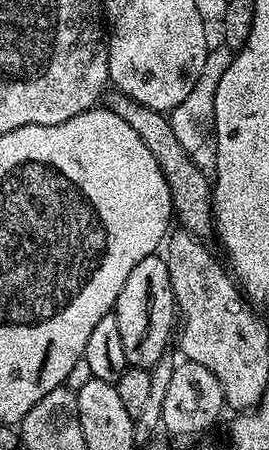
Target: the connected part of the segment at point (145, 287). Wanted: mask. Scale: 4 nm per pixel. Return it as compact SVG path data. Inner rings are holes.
M154 255L135 263L123 291L119 291L115 312L126 362L134 369L152 370L166 356L165 348L171 345L175 333L175 302L164 256Z

